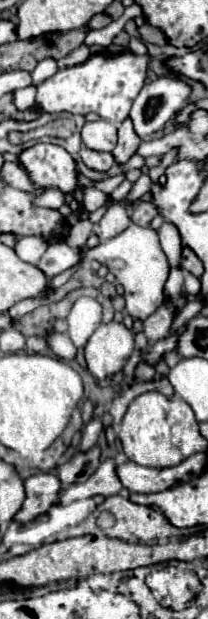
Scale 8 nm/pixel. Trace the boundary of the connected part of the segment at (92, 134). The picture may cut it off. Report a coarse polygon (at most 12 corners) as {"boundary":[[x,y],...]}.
{"boundary":[[86,122],[82,142],[92,150],[112,152],[116,126]]}

